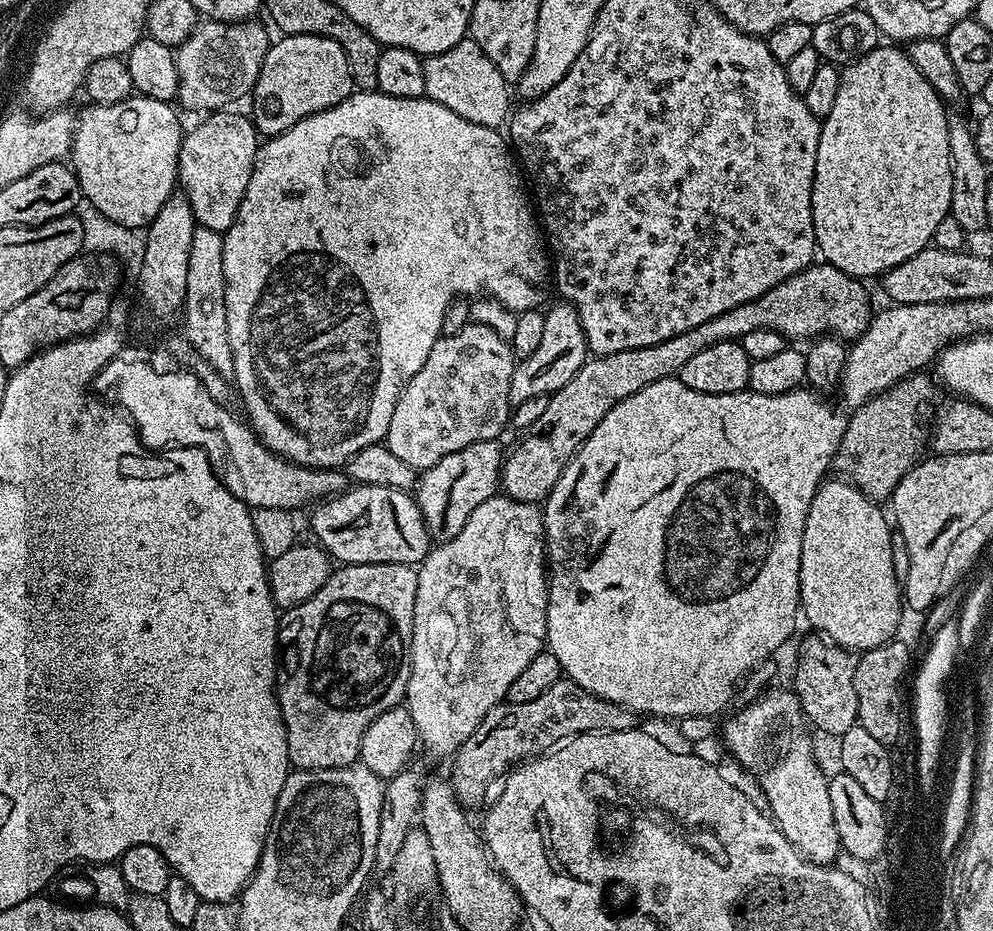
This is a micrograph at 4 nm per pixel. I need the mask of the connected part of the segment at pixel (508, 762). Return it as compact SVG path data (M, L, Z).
M567 678L554 682L546 694L533 698L531 702L496 704L490 714L486 714L482 726L478 726L478 730L474 730L474 734L470 734L470 738L466 738L466 742L454 753L456 765L452 768L450 783L456 799L464 806L476 804L483 798L488 780L495 776L503 777L510 766L531 760L582 732L625 732L637 727L636 720L637 713L614 702L606 702L606 698L598 698L590 694L590 690L582 690L582 686Z

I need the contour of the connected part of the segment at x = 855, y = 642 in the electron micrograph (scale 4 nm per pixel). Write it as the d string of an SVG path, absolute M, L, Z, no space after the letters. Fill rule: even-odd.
M828 478L823 481L817 487L816 493L814 494L814 498L810 502L810 510L806 514L806 530L802 534L802 558L800 559L800 606L802 609L802 616L809 620L810 623L813 624L815 631L817 633L823 634L827 639L831 640L833 644L839 644L841 648L847 648L849 650L857 650L856 648L860 648L859 650L867 650L870 648L877 648L878 646L882 646L883 644L888 643L889 640L893 639L897 635L896 627L900 624L900 608L902 609L902 584L901 581L897 580L896 575L894 574L894 562L892 561L892 538L894 535L893 525L890 523L889 517L886 515L884 517L884 512L879 503L877 501L869 498L868 495L864 493L860 488L857 488L855 484L849 482L844 478L835 478L836 480L832 480L833 478Z

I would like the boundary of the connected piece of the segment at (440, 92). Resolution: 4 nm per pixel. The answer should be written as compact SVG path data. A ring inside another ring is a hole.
M471 38L459 40L450 46L450 50L442 50L442 54L427 57L424 60L424 73L424 96L438 102L438 106L446 106L446 110L454 110L458 118L466 118L466 122L494 129L499 129L509 119L509 81L502 78L498 66L494 66L494 62L482 54L482 46L478 46Z

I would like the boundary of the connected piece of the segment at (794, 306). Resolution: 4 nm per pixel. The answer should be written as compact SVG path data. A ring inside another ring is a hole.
M813 262L800 272L795 272L790 278L786 278L778 286L766 290L758 298L750 302L742 302L742 306L734 306L734 310L726 310L726 314L718 314L718 318L710 318L710 322L702 322L702 326L694 326L674 338L666 338L666 342L658 342L654 346L642 346L638 350L622 350L618 354L606 354L605 356L592 356L585 360L584 364L562 386L562 390L551 393L548 396L548 405L545 412L523 433L524 436L511 449L506 452L506 459L500 467L500 488L503 495L509 496L511 500L526 502L527 504L539 505L541 501L548 497L550 490L554 490L554 482L562 478L562 470L566 470L568 460L574 458L576 451L594 434L594 426L606 418L606 414L618 402L630 398L630 394L638 394L650 382L659 380L671 380L679 377L682 366L694 358L694 354L699 354L701 350L706 350L706 346L714 346L723 340L743 341L746 334L755 328L770 328L782 334L785 338L792 336L800 340L803 336L807 338L819 338L821 336L835 336L845 342L851 342L857 336L862 335L868 328L868 322L874 315L874 307L868 301L868 292L863 288L861 281L854 276L848 276L842 270L838 270L833 264L823 262Z

